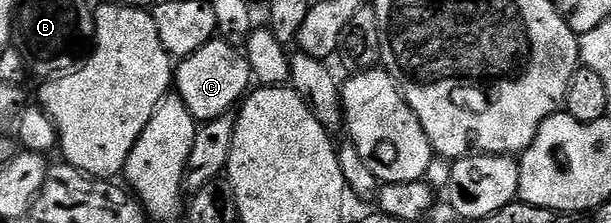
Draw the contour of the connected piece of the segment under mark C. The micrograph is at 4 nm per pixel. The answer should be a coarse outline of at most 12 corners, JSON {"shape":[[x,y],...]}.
{"shape":[[215,39],[177,62],[195,121],[227,116],[252,85],[237,44]]}

